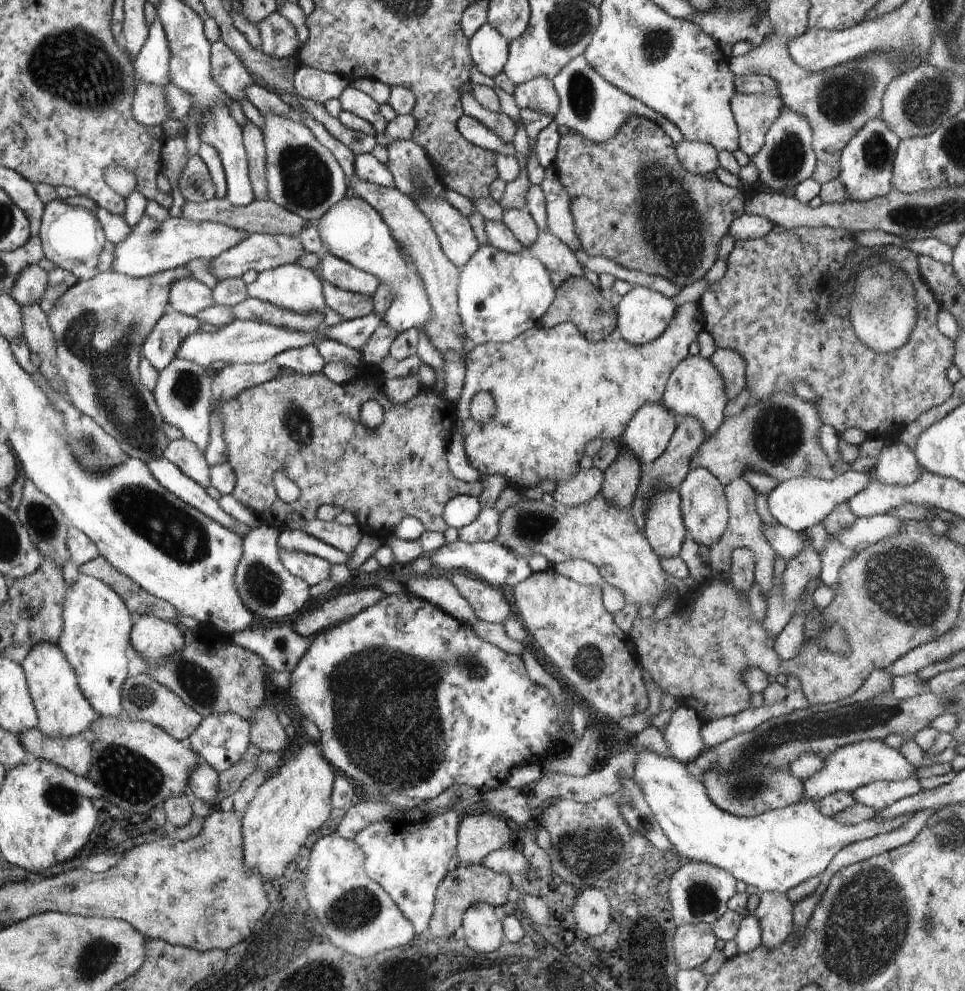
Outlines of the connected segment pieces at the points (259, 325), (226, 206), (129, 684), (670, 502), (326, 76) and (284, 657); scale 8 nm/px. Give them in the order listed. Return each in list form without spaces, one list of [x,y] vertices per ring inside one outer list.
[[[232,321],[216,333],[204,333],[202,330],[183,339],[176,357],[191,360],[203,367],[213,362],[260,363],[270,361],[277,354],[288,349],[299,349],[312,345],[320,329],[303,333],[275,327],[258,321]]]
[[[214,197],[208,202],[188,203],[186,202],[182,217],[196,221],[214,221],[219,222],[237,229],[244,229],[251,233],[266,233],[267,235],[286,235],[289,237],[298,237],[300,231],[306,226],[307,220],[300,218],[297,214],[286,210],[283,206],[278,206],[272,199],[259,201],[255,199],[248,206],[235,207],[224,197],[217,199]]]
[[[139,674],[128,677],[122,685],[122,706],[130,721],[152,723],[167,732],[177,741],[188,738],[202,722],[203,716],[184,704],[177,694],[165,686],[159,685],[150,675]]]
[[[659,489],[647,501],[643,533],[660,559],[678,555],[688,536],[680,505],[677,489]]]
[[[318,69],[298,71],[295,81],[299,95],[322,104],[330,99],[337,99],[350,84],[343,76]]]
[[[287,625],[266,630],[248,627],[230,636],[232,643],[254,653],[268,670],[276,672],[292,672],[309,646],[307,638]]]

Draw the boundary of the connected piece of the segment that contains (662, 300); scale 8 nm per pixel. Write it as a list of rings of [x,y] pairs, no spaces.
[[[634,287],[616,307],[616,335],[629,345],[640,346],[656,340],[673,320],[677,306],[672,299],[646,287]]]

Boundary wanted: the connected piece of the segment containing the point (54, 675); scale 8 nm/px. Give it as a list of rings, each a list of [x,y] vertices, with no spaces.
[[[37,644],[21,664],[29,693],[37,712],[37,728],[51,739],[90,735],[90,726],[99,718],[99,714],[87,703],[77,685],[77,678],[65,654],[56,644]]]

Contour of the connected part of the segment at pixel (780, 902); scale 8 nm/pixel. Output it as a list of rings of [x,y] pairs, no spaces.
[[[761,892],[759,898],[753,917],[762,931],[761,943],[771,949],[793,931],[793,904],[784,893]]]

